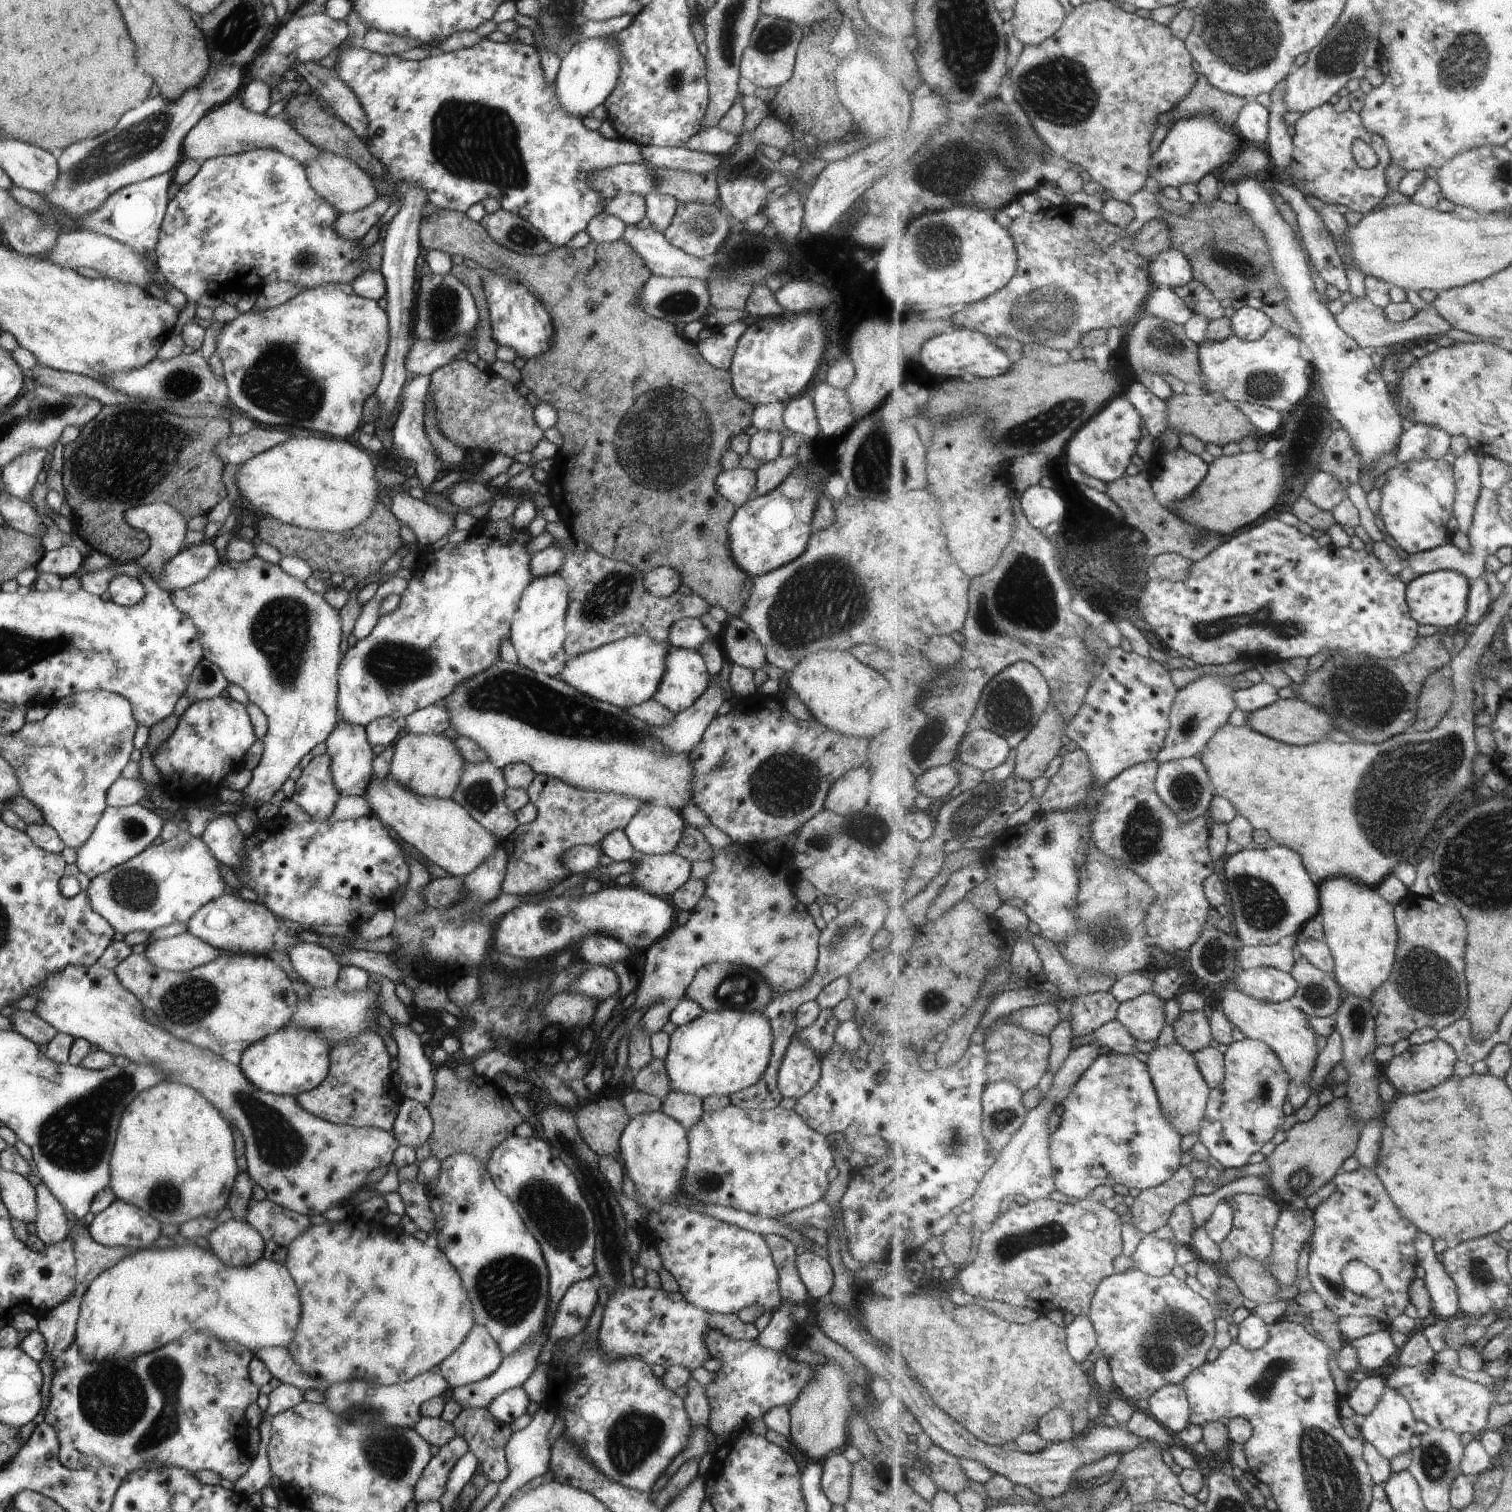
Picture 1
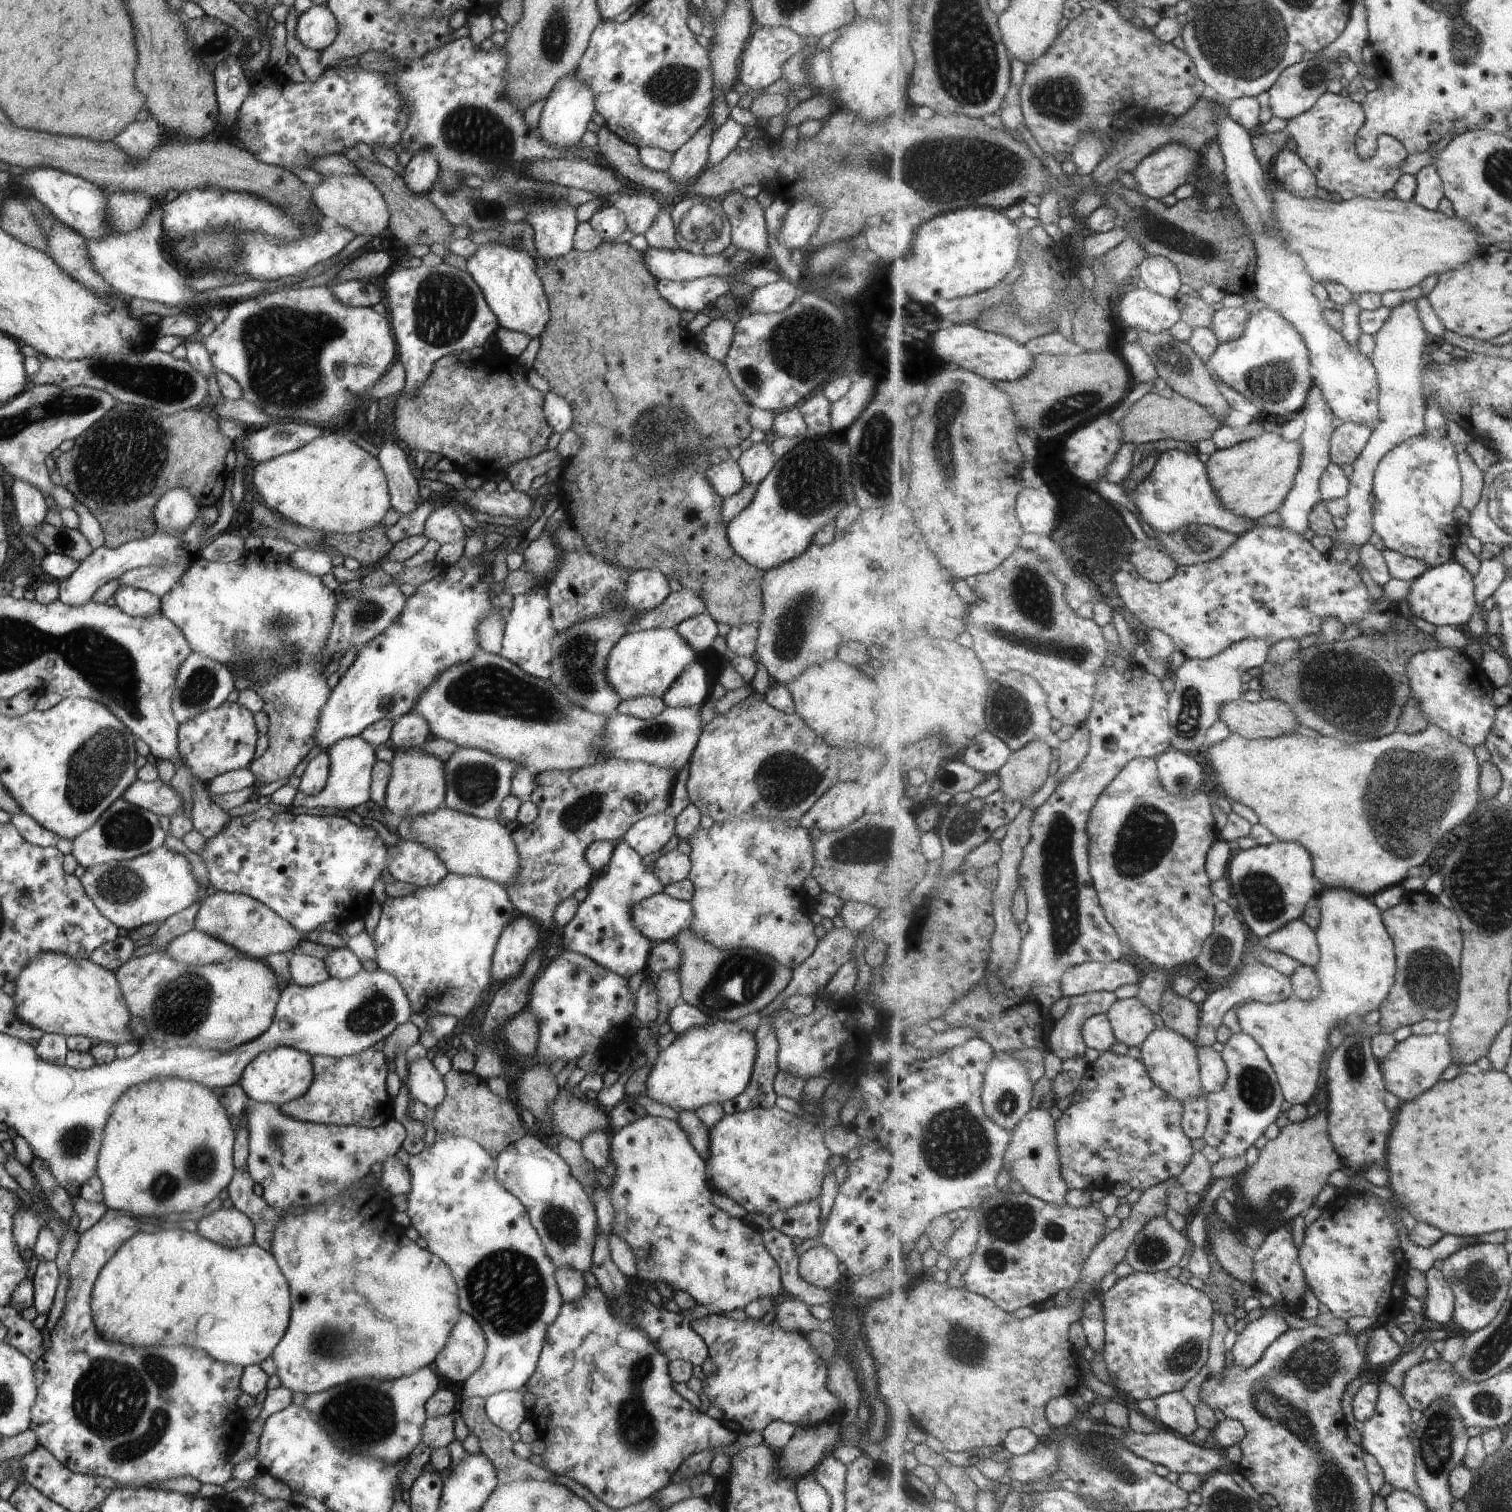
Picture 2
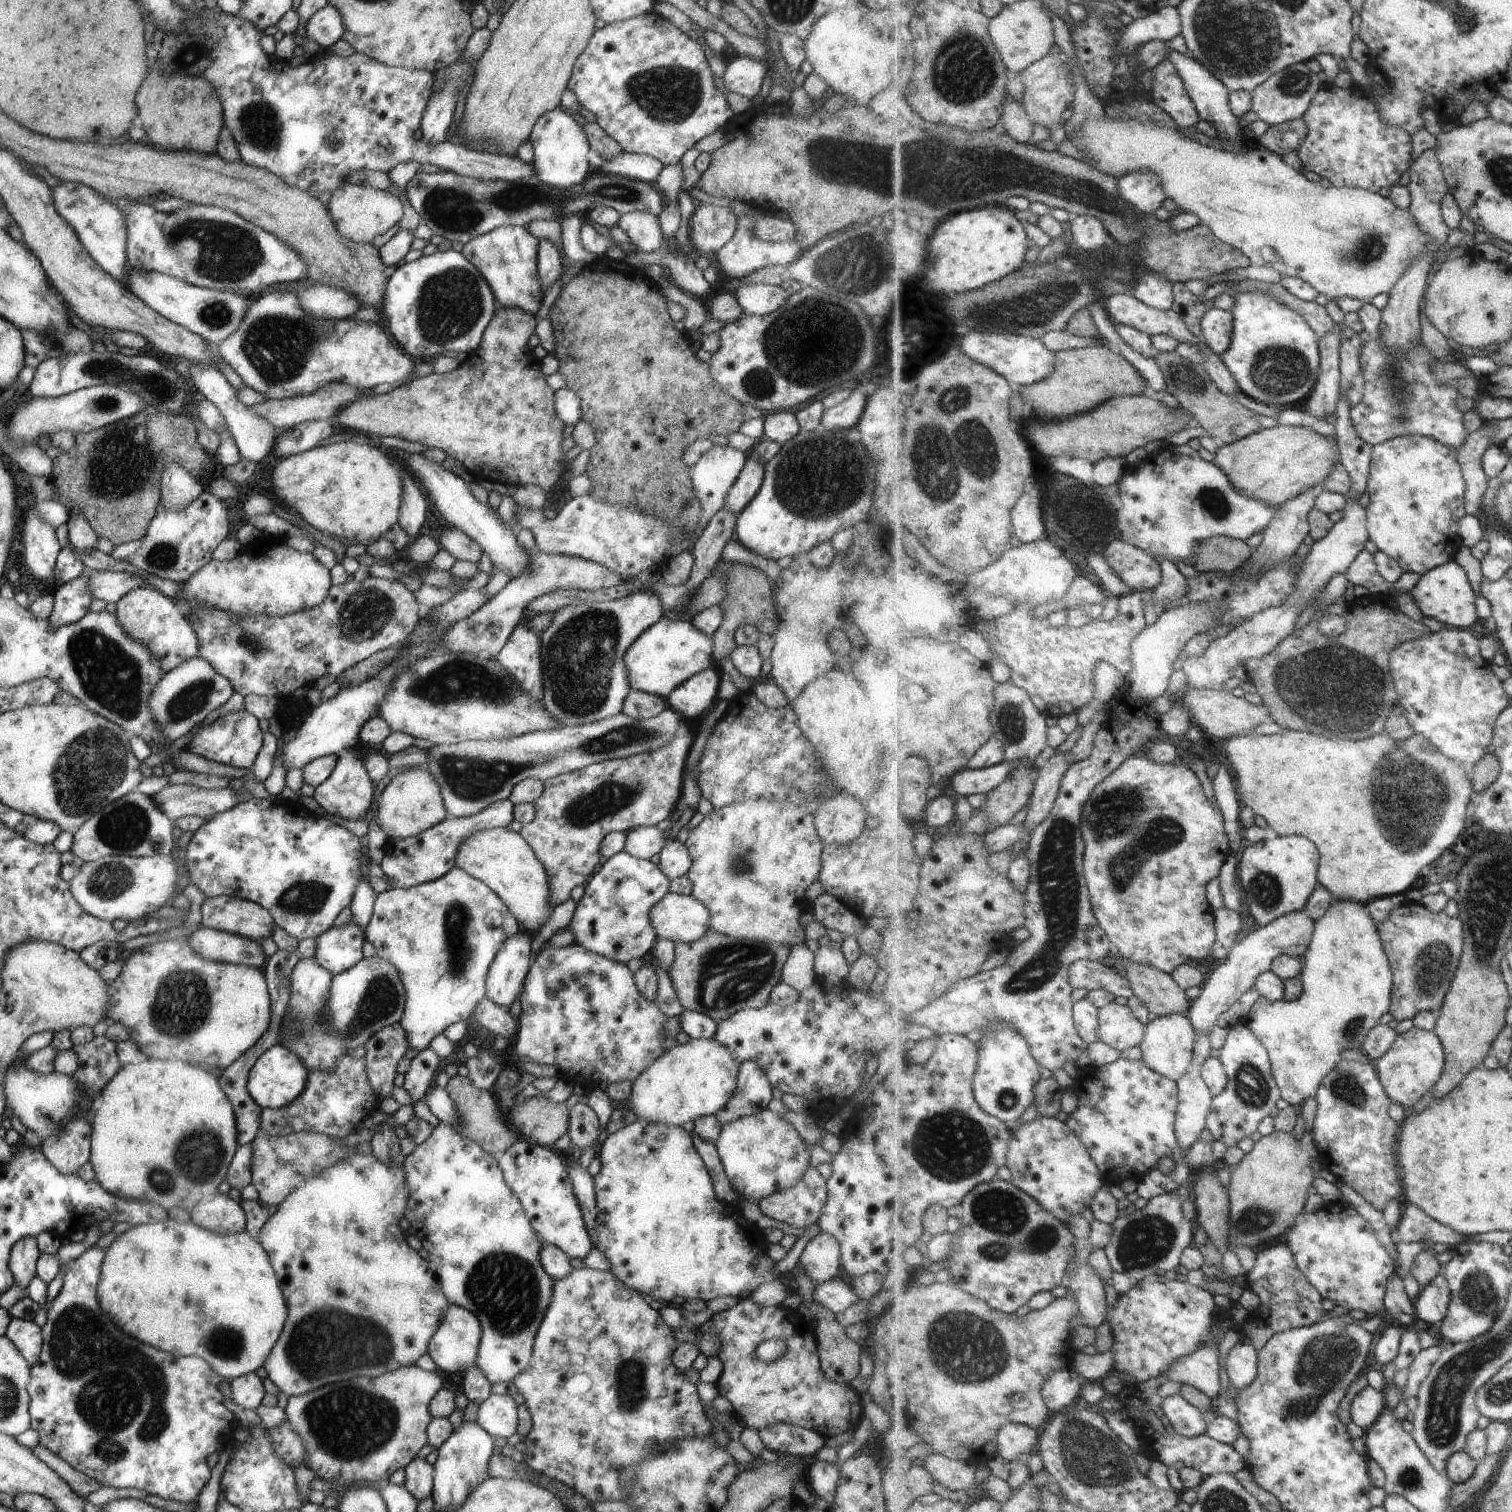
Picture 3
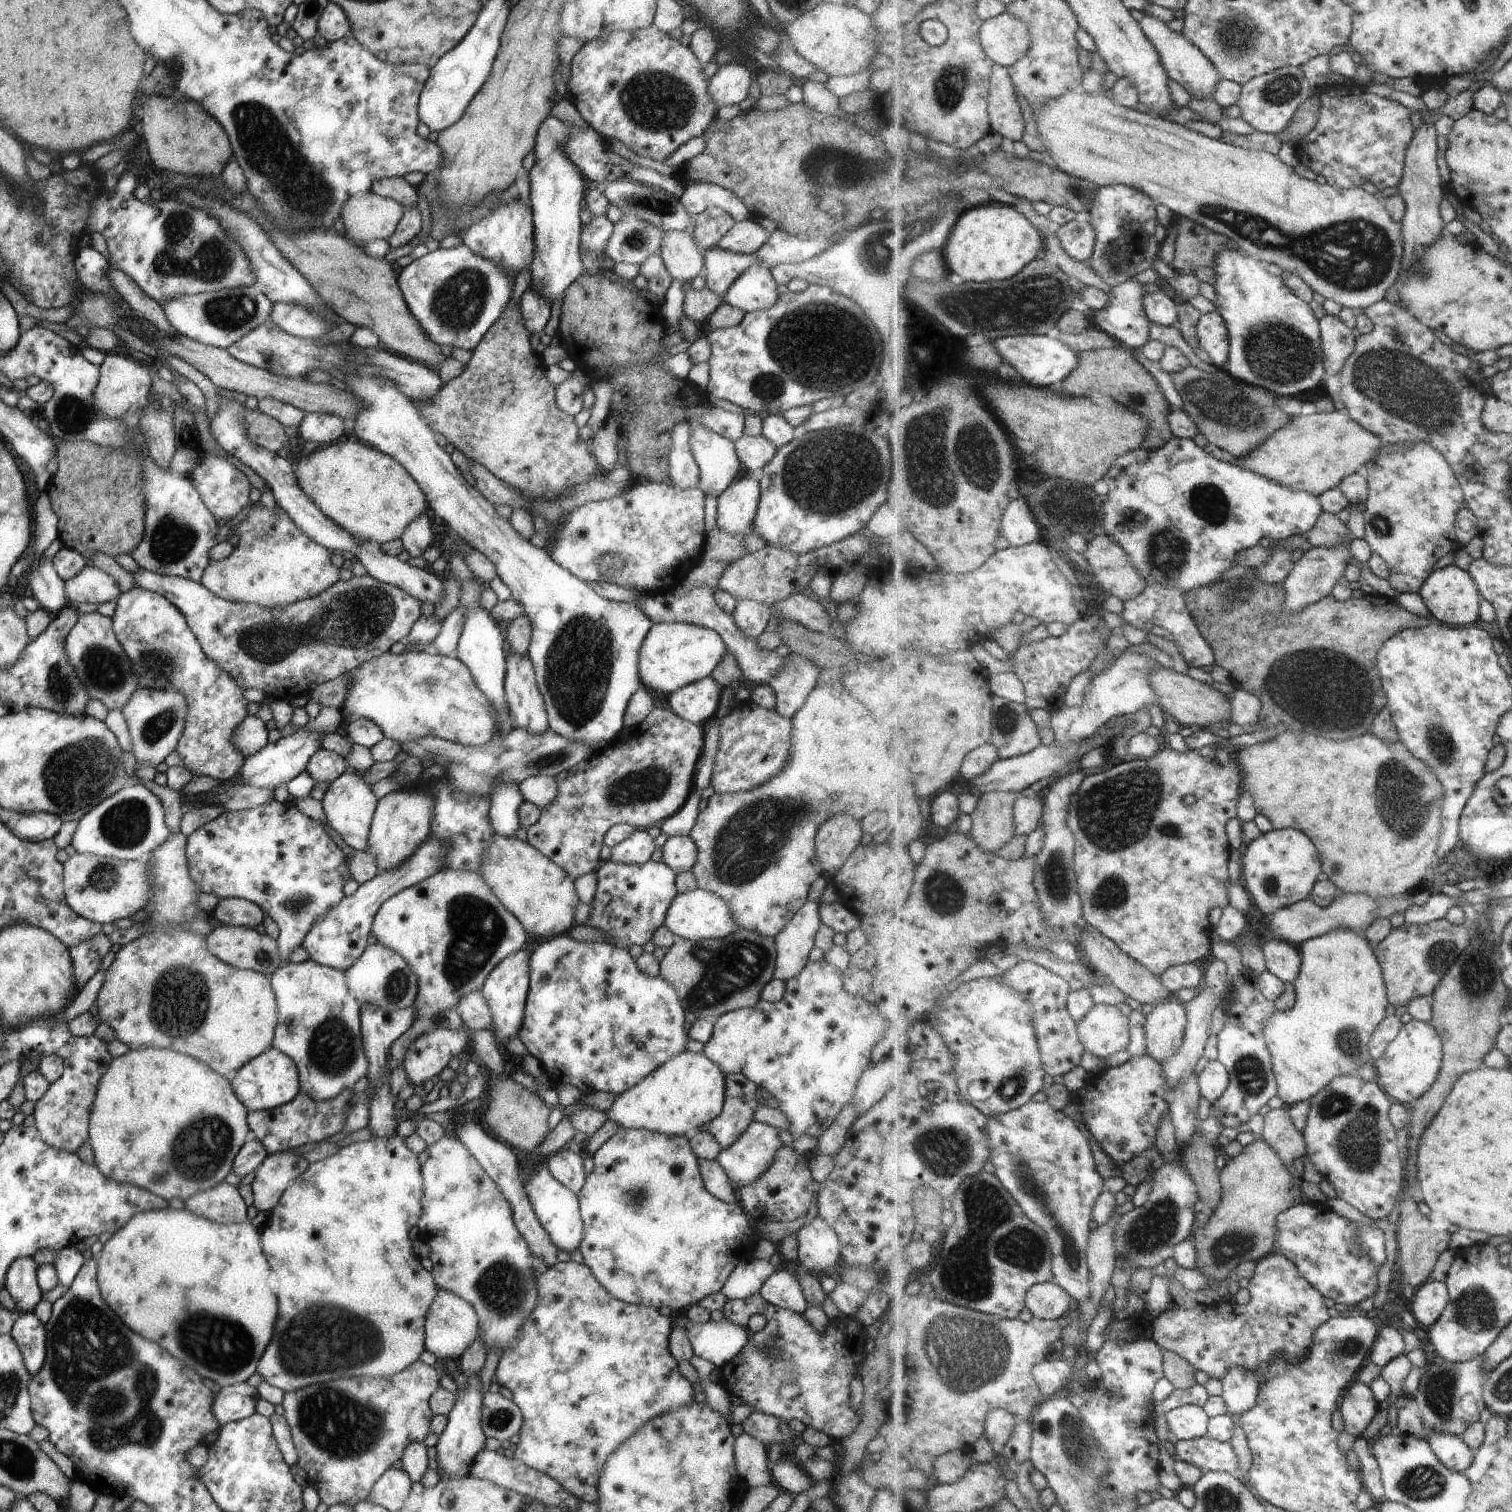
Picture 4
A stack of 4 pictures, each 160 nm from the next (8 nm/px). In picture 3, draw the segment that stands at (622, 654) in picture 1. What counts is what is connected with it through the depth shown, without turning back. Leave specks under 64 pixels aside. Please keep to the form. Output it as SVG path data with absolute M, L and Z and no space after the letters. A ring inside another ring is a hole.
M661 618L639 634L623 653L630 690L666 696L680 682L709 667L711 652L712 640L691 626L689 621Z

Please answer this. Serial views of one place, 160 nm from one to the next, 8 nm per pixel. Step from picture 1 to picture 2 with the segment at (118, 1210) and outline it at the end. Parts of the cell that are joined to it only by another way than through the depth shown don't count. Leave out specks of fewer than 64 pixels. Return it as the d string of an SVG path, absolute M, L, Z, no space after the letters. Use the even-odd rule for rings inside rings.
M106 1209L104 1214L90 1228L78 1235L76 1249L69 1260L69 1284L65 1292L65 1301L61 1315L57 1318L55 1325L49 1329L49 1346L43 1354L32 1362L34 1372L34 1383L36 1397L30 1408L30 1423L28 1428L33 1430L37 1444L44 1446L58 1461L60 1465L68 1468L71 1472L91 1475L96 1477L112 1478L119 1485L129 1485L135 1481L141 1483L153 1483L178 1476L192 1476L201 1484L218 1484L222 1486L231 1477L231 1470L234 1465L230 1463L231 1455L240 1447L243 1435L248 1430L248 1422L244 1420L243 1409L235 1403L241 1392L255 1397L267 1382L267 1373L257 1365L242 1366L230 1365L226 1362L219 1362L211 1358L201 1349L190 1346L151 1346L151 1348L135 1348L135 1346L123 1346L114 1342L105 1342L92 1325L90 1303L90 1290L94 1280L98 1278L98 1272L103 1264L107 1262L113 1253L128 1238L131 1238L137 1231L138 1219L121 1214L116 1209Z

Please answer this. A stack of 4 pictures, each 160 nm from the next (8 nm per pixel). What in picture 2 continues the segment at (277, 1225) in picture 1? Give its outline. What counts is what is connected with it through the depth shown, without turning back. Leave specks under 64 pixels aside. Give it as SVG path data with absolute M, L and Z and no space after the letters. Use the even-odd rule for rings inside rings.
M234 1169L232 1179L226 1186L233 1208L248 1215L254 1228L254 1243L270 1252L273 1231L283 1218L279 1212L269 1211L268 1204L251 1190L252 1178L246 1169Z

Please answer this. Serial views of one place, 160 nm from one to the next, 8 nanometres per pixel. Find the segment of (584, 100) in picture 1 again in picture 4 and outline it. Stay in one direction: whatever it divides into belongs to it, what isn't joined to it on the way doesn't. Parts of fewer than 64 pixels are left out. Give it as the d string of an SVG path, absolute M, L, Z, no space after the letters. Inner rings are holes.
M551 116L544 118L534 136L532 152L535 160L528 170L530 209L534 226L530 285L539 289L548 298L550 305L555 297L564 294L564 290L575 278L586 272L579 257L578 234L581 226L579 211L583 207L582 200L588 183L581 171L567 158L563 144L567 135L568 125L564 122Z

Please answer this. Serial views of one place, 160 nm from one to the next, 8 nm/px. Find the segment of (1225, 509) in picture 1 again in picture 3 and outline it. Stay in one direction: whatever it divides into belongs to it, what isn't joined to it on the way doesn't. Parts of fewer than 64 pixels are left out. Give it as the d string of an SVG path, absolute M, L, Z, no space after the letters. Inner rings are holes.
M1269 423L1263 430L1233 444L1220 444L1212 460L1241 494L1281 507L1304 490L1321 488L1330 470L1340 462L1336 436L1325 437L1307 427Z

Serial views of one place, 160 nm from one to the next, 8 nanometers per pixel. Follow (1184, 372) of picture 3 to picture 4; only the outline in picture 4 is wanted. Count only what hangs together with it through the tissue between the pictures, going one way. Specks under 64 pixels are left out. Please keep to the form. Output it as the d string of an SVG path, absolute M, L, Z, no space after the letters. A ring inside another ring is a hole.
M1191 365L1183 372L1172 372L1170 376L1183 400L1184 411L1198 424L1200 432L1208 442L1226 450L1234 458L1247 456L1295 418L1275 406L1277 396L1273 393L1241 382L1223 368L1210 374Z

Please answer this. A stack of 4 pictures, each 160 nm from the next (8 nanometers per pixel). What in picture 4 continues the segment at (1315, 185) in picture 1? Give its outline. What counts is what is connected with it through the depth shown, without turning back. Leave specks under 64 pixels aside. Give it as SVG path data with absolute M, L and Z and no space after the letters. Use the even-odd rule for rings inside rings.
M1351 88L1349 94L1335 94L1334 90L1314 91L1313 98L1318 99L1316 115L1319 117L1317 126L1306 134L1300 142L1301 150L1312 162L1307 164L1317 175L1321 174L1326 182L1339 189L1352 189L1370 182L1377 188L1377 195L1383 188L1397 188L1402 184L1406 170L1407 149L1414 140L1415 128L1409 120L1411 110L1399 101L1380 97L1367 90Z

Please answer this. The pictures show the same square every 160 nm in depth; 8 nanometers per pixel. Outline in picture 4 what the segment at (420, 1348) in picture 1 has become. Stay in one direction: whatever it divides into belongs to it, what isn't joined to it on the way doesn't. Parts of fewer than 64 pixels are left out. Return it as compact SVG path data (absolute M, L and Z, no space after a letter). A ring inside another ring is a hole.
M397 1134L393 1139L371 1137L367 1141L341 1147L325 1159L309 1163L308 1167L287 1185L276 1205L269 1211L265 1224L259 1229L260 1247L263 1248L263 1254L270 1266L267 1286L277 1299L278 1311L271 1340L256 1364L256 1373L261 1375L262 1380L284 1393L338 1378L386 1377L409 1366L424 1350L424 1320L428 1306L435 1298L437 1286L431 1273L421 1267L420 1258L411 1250L411 1241L407 1237L409 1229L419 1218L424 1188L418 1156L405 1148L402 1139Z

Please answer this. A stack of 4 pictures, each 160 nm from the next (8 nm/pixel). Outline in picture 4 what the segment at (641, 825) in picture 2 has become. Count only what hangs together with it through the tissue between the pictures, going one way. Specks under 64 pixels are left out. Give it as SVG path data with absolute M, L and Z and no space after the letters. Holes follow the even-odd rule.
M635 829L627 838L610 848L607 861L635 864L648 861L656 847L653 843L653 834L652 830Z

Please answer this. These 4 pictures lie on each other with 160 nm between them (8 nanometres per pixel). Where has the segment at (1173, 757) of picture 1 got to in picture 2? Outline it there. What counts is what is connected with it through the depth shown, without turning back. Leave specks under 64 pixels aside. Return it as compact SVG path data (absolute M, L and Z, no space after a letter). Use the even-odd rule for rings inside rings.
M1253 639L1253 640L1246 640L1243 642L1238 642L1237 645L1233 645L1227 650L1224 650L1219 656L1213 657L1212 659L1188 659L1186 660L1179 668L1174 669L1175 672L1175 688L1174 691L1170 694L1170 704L1169 704L1169 714L1170 714L1170 722L1171 722L1171 740L1172 740L1172 747L1180 750L1181 752L1191 752L1191 750L1199 750L1201 746L1205 746L1208 744L1207 739L1207 730L1222 718L1222 708L1229 703L1238 701L1239 699L1243 698L1244 693L1243 688L1241 688L1241 676L1247 672L1247 670L1253 670L1253 668L1262 667L1265 663L1268 662L1268 654L1270 651L1271 646L1264 640L1264 639Z

